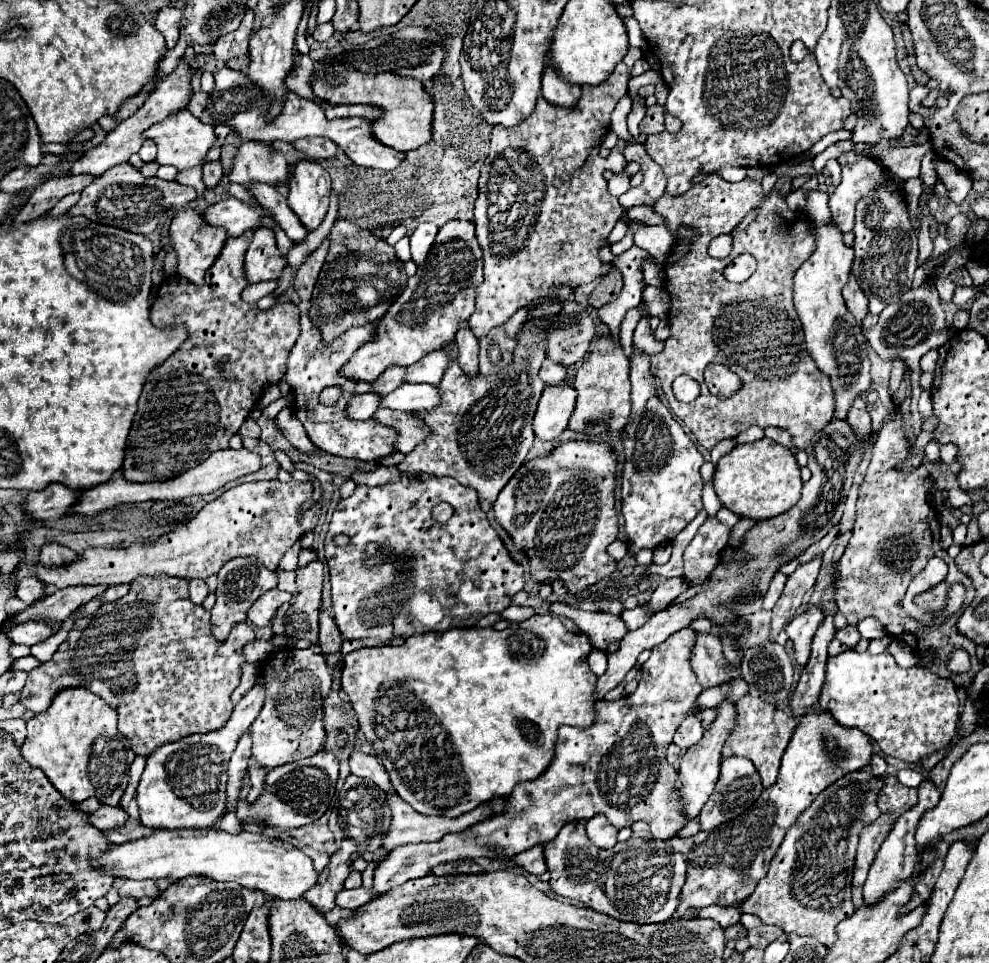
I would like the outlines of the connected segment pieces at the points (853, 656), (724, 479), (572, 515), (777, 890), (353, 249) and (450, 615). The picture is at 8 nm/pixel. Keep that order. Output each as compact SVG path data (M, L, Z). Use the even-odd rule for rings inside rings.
M855 650L829 656L819 706L829 712L837 724L859 728L873 738L887 756L909 764L947 748L959 720L959 698L953 680L941 678L927 668L901 668L891 654L873 656Z
M763 438L751 444L735 446L727 456L723 456L715 470L713 486L725 508L741 518L759 522L775 518L797 504L801 496L801 474L789 448Z
M567 440L555 450L525 462L501 490L493 506L495 522L505 528L515 544L515 550L527 556L529 574L537 584L553 584L561 578L569 592L579 596L585 588L601 582L617 570L617 560L607 554L607 546L619 532L615 510L615 474L617 454L607 442Z
M855 770L823 790L789 828L767 876L757 884L751 898L739 906L739 912L755 914L763 924L775 924L785 932L811 936L831 946L837 940L837 924L855 912L851 902L855 850L863 826L879 816L877 792L881 786L881 778Z
M337 220L329 234L329 240L329 254L315 284L309 308L311 320L321 330L325 342L331 342L335 336L349 330L351 326L363 326L381 320L387 308L397 300L407 284L405 264L397 258L395 250L373 232ZM365 286L375 288L375 302L357 300L357 290Z
M401 474L401 478L397 482L389 482L389 484L383 484L383 486L357 486L357 490L341 500L333 512L333 518L331 518L331 524L329 524L329 532L327 532L327 540L325 540L325 554L327 554L327 562L329 562L329 568L331 568L331 594L333 594L333 608L335 608L335 622L343 634L345 640L365 640L365 638L381 638L381 640L389 640L389 638L395 638L395 636L413 636L413 634L423 634L423 632L429 632L429 630L449 630L449 628L469 628L473 626L477 620L481 620L483 616L491 614L491 612L503 612L509 604L511 604L511 598L523 590L523 568L521 564L513 562L511 556L507 554L503 542L499 540L497 532L491 528L489 520L487 520L487 514L481 510L479 506L479 500L477 500L477 492L473 488L467 488L467 486L461 486L457 484L457 480L445 476L445 478L435 478L435 476L429 476L429 474ZM437 502L449 502L453 506L453 516L445 522L445 524L439 524L433 520L431 516L431 510ZM337 534L345 534L349 536L351 544L341 548L335 544L335 536ZM393 580L435 580L433 584L431 582L423 582L421 588L415 588L413 590L413 596L421 590L433 590L437 596L443 596L443 618L439 624L435 626L425 626L421 624L415 616L411 616L411 612L407 610L407 602L413 598L413 596L399 596L397 600L393 598Z

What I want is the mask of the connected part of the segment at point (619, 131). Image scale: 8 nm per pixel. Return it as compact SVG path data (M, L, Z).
M623 96L611 114L611 130L623 140L629 140L629 136L631 136L627 130L627 114L629 112L631 112L631 98Z

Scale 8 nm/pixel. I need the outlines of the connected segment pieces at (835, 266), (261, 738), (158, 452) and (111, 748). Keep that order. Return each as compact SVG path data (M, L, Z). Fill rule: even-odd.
M813 224L817 250L815 254L797 270L795 274L795 310L803 324L807 352L813 356L817 368L831 378L831 388L835 394L835 420L847 420L849 404L853 404L853 396L861 396L871 386L869 374L869 354L867 340L861 334L861 326L857 320L849 318L849 310L845 308L841 290L847 284L853 248L847 248L841 240L841 230L835 224Z
M313 650L273 652L269 660L261 662L261 676L265 678L267 698L261 714L249 728L253 738L253 754L249 760L249 804L261 796L265 774L269 770L313 756L327 740L323 730L323 702L331 690L331 668L327 666L323 654Z
M245 232L239 238L227 238L221 256L207 272L205 284L197 288L195 296L185 296L185 300L181 300L181 296L175 294L175 276L165 278L165 282L159 286L157 302L151 308L151 320L157 326L171 326L175 322L181 322L189 328L189 336L165 364L157 366L149 374L147 384L143 386L139 410L135 414L127 440L127 452L123 462L125 480L163 482L201 464L201 460L209 458L209 454L229 448L229 440L239 432L251 410L257 408L263 396L263 388L267 384L277 384L285 376L287 356L301 334L299 308L293 302L276 302L269 310L259 310L257 304L247 304L241 300L241 292L249 286L243 256L249 248L251 236L253 232ZM161 300L167 308L165 316L161 314ZM219 358L227 358L223 368L217 368Z
M69 688L53 698L47 712L27 722L27 738L21 756L41 768L49 782L73 804L95 796L101 804L119 806L129 784L133 750L117 732L117 712L85 688Z

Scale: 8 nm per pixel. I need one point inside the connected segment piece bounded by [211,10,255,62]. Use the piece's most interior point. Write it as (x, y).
(235, 44)

